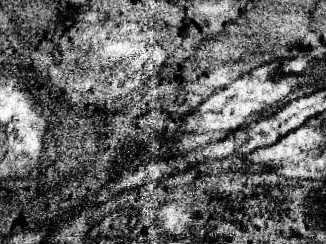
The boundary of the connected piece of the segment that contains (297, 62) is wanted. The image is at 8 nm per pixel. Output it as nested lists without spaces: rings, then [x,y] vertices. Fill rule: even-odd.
[[[296,56],[296,58],[284,60],[280,72],[296,72],[296,74],[300,74],[300,72],[306,70],[308,64],[310,64],[310,58],[308,56]]]

